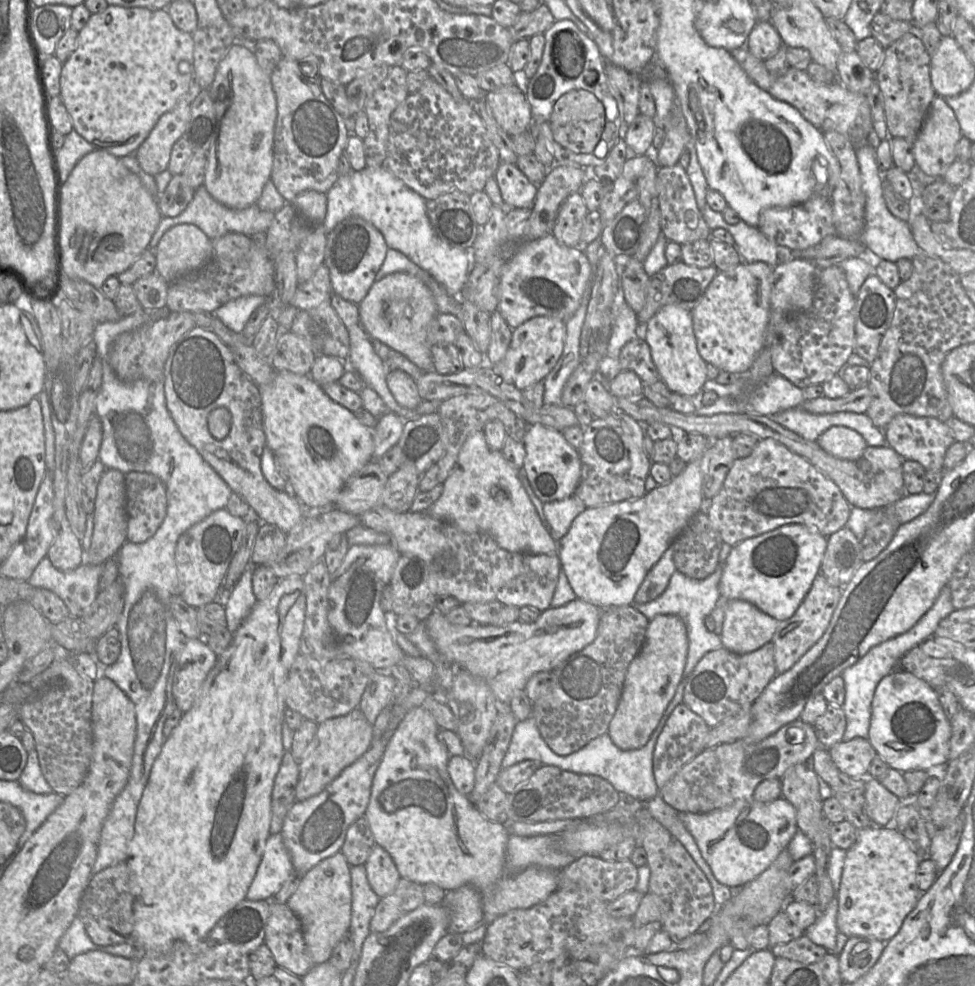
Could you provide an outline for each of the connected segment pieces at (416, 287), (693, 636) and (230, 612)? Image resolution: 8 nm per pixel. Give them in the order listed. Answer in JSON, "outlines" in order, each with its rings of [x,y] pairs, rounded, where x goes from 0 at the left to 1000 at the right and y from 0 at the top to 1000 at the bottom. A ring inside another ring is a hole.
{"outlines":[[[[405,276],[384,285],[367,308],[367,317],[368,329],[382,344],[408,356],[434,377],[446,376],[438,335],[449,315],[443,296],[429,281],[416,276]]],[[[742,550],[737,562],[737,572],[727,585],[720,588],[710,587],[693,578],[687,587],[685,595],[675,606],[662,613],[649,612],[651,618],[663,625],[667,630],[675,624],[693,624],[704,633],[707,656],[704,674],[696,695],[711,682],[716,671],[725,662],[742,656],[738,645],[734,644],[732,641],[726,640],[722,630],[725,625],[729,624],[732,617],[741,612],[737,600],[737,591],[743,571],[750,558],[751,554]]],[[[256,566],[255,575],[250,579],[244,590],[238,596],[236,600],[236,605],[234,606],[234,610],[230,614],[233,629],[233,637],[238,644],[243,640],[243,638],[255,624],[262,612],[264,611],[258,597],[258,579],[262,574],[264,573],[257,573]]]]}

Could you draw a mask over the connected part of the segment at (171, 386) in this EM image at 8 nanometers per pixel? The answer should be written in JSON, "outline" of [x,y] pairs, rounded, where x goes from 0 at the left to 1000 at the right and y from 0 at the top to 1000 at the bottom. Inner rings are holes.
{"outline":[[[199,332],[175,353],[168,371],[168,400],[170,413],[190,445],[201,454],[207,465],[247,503],[269,530],[283,533],[295,542],[312,525],[312,512],[296,497],[285,498],[270,483],[268,462],[273,452],[270,433],[269,404],[265,391],[243,370],[236,353],[216,334]],[[231,413],[237,419],[237,435],[230,445],[222,445],[213,435],[213,422],[222,414]]]}

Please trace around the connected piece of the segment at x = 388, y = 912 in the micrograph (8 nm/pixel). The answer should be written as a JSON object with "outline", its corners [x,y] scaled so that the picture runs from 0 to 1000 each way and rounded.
{"outline":[[[411,889],[406,902],[390,911],[379,935],[379,945],[396,944],[414,927],[435,916],[434,898]]]}

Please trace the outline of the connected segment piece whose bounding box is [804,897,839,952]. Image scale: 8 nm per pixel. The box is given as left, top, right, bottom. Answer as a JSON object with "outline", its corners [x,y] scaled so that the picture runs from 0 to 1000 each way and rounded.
{"outline":[[[855,910],[843,925],[839,924],[837,934],[825,943],[825,948],[828,951],[830,951],[834,956],[844,959],[849,966],[854,965],[857,960],[857,950],[861,945],[857,937],[858,925],[859,915]]]}

